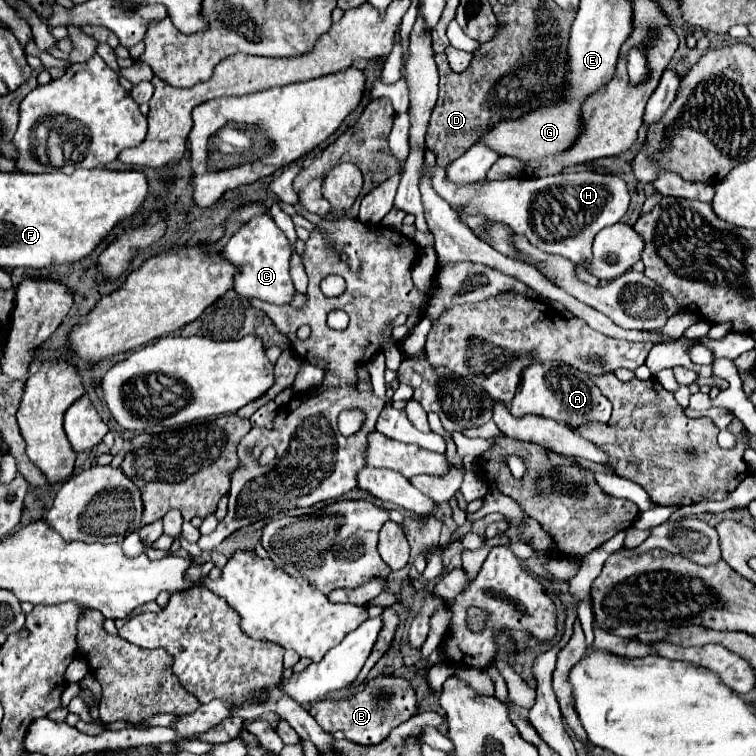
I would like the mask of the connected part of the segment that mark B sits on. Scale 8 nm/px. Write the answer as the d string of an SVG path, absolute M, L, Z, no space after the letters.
M378 674L376 678L368 680L366 684L350 692L348 696L314 702L308 712L328 734L334 734L340 730L354 744L372 746L372 744L384 742L388 734L392 732L392 728L410 720L418 712L418 702L416 702L416 692L406 678L392 676L392 674Z

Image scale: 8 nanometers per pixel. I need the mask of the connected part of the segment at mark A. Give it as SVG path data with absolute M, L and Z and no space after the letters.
M544 362L544 364L532 364L532 368L524 370L520 388L510 402L510 414L512 416L544 416L552 418L566 426L584 426L590 422L608 422L612 412L610 400L600 392L600 388L582 374L580 370L568 366L568 364L556 364L556 362Z

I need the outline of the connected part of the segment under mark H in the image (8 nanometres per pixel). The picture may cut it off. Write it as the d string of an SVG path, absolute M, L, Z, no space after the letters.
M560 172L544 178L508 178L498 182L480 182L480 184L452 184L444 180L446 186L436 190L450 206L466 206L468 214L482 212L494 222L508 224L512 232L526 236L544 252L560 254L570 258L574 264L580 264L592 256L594 236L610 226L620 222L630 206L630 192L622 178L598 172Z

